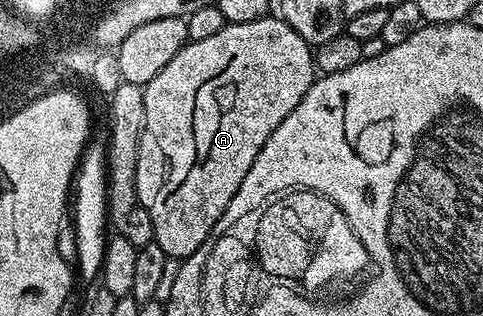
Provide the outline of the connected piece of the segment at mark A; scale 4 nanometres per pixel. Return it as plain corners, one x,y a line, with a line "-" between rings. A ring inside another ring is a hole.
268,17
248,23
227,23
221,29
221,33
213,33
213,37
205,37
205,41
188,41
177,53
177,57
173,57
173,61
169,61
169,65
165,65
165,69
161,69
161,73
157,73
157,77
153,77
153,81
149,81
143,87
146,134
149,139
151,135
152,141
159,146
160,153
167,158
167,180
160,185
155,200
150,200
149,210
155,234
153,241
157,245
161,245
161,249
168,259
182,261
188,259
190,255
200,254
201,248
208,242
207,234
215,231
221,213
225,213
225,205
229,205
229,201
233,201
233,193
237,193
237,188
241,185
245,173
249,173
249,165
253,165
253,161
257,161
257,153
261,153
261,145
265,145
265,141
269,141
273,129
277,129
277,125
281,125
281,121
285,121
285,117
289,117
289,113
293,113
293,109
297,109
301,97
305,97
305,93
316,78
312,44
305,42
283,18

